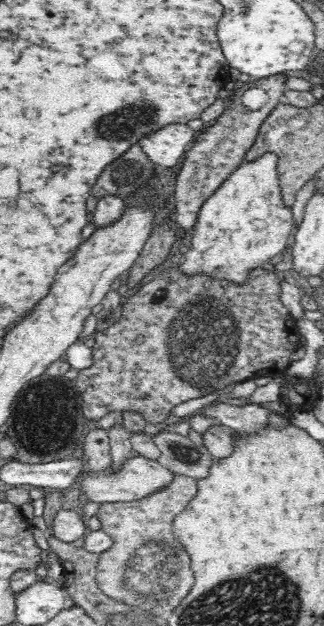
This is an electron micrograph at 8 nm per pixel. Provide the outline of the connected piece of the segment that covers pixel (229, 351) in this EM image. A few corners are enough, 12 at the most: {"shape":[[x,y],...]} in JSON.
{"shape":[[179,268],[94,333],[88,420],[162,423],[300,347],[281,275]]}

